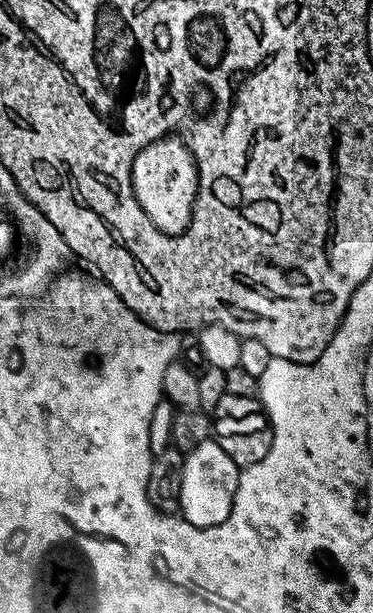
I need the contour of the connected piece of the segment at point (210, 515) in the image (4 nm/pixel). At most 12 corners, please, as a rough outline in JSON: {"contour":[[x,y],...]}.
{"contour":[[215,439],[181,462],[180,516],[195,529],[231,515],[241,469]]}

